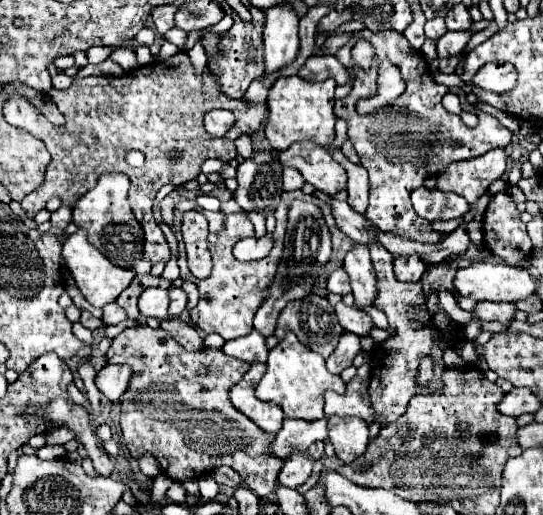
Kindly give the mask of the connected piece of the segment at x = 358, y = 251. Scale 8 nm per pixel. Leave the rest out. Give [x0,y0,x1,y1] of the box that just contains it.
[343,243,375,307]

